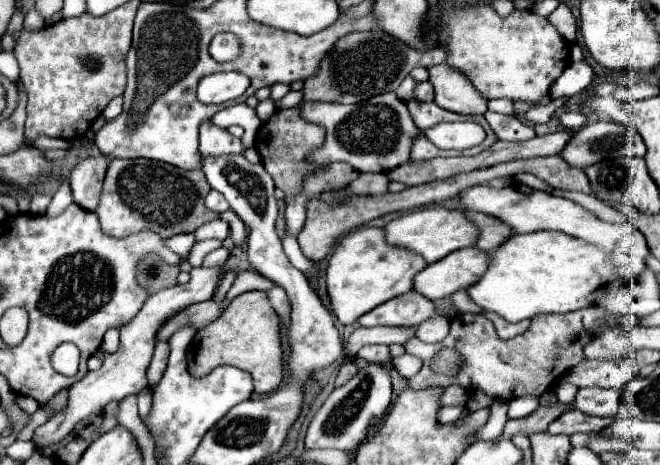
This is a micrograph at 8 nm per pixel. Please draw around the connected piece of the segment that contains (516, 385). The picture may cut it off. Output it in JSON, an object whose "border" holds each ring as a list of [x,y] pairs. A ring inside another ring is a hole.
{"border":[[[583,308],[571,314],[561,316],[535,316],[529,330],[511,340],[501,340],[495,332],[493,322],[483,314],[459,314],[451,322],[451,332],[443,342],[427,344],[419,338],[411,338],[405,344],[407,354],[419,356],[423,360],[423,368],[417,376],[409,378],[411,388],[425,386],[449,386],[461,384],[467,390],[483,390],[485,394],[497,400],[511,400],[517,396],[533,394],[541,396],[555,380],[559,380],[565,370],[577,366],[583,360],[583,346],[597,336],[597,328],[603,324],[601,308]],[[441,348],[455,348],[463,364],[453,378],[443,378],[443,374],[433,372],[431,362]]]}

